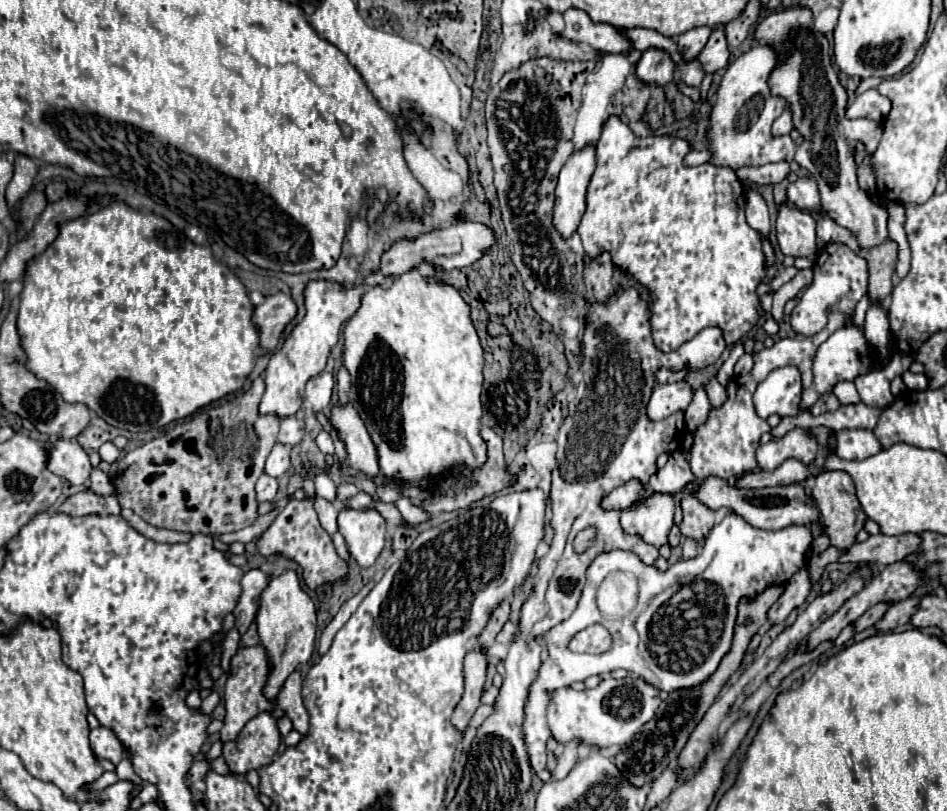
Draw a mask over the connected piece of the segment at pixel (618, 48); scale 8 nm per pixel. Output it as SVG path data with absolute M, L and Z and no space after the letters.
M566 10L564 12L566 28L562 36L572 42L586 42L592 48L600 52L612 52L612 54L628 54L632 50L630 40L624 36L624 32L618 32L610 24L594 24L590 16L582 10Z

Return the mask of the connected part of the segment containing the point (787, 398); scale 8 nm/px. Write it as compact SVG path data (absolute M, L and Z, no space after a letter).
M784 366L784 368L776 368L772 370L764 382L758 384L756 392L754 392L754 408L756 413L765 419L765 415L778 414L778 416L794 416L798 414L798 402L800 402L800 394L802 394L802 378L798 368L794 366Z

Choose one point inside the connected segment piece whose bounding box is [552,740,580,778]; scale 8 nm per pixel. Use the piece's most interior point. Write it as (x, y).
(569, 757)

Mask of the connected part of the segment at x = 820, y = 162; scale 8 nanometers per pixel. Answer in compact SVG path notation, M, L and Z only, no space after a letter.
M788 8L772 12L760 20L756 38L774 46L790 56L770 74L770 90L776 96L784 96L790 102L794 114L794 128L804 136L804 142L796 148L794 160L806 168L818 182L822 196L822 210L842 228L850 230L860 248L874 248L888 240L888 212L884 206L874 204L868 194L858 186L854 144L865 142L875 151L883 128L874 120L846 120L846 90L842 88L836 72L832 70L830 44L824 34L814 30L812 14L806 8Z

